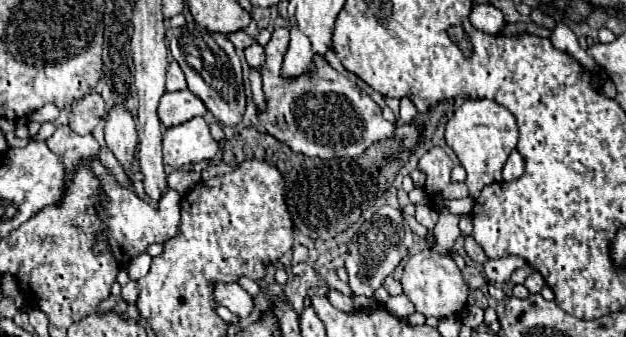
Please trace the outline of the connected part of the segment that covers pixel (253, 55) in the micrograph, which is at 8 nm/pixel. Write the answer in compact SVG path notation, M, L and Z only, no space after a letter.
M251 44L245 48L245 58L249 62L249 66L255 66L255 68L261 68L263 62L265 62L265 52L263 52L263 46L261 44Z

